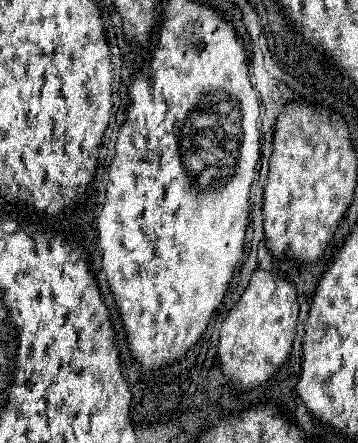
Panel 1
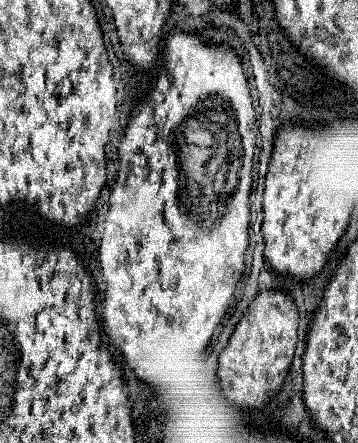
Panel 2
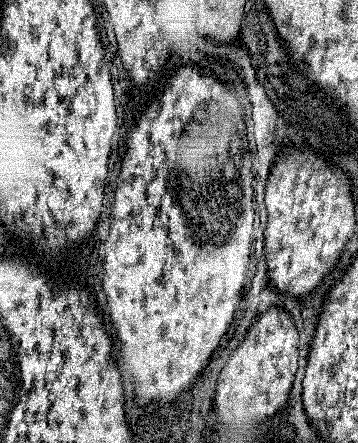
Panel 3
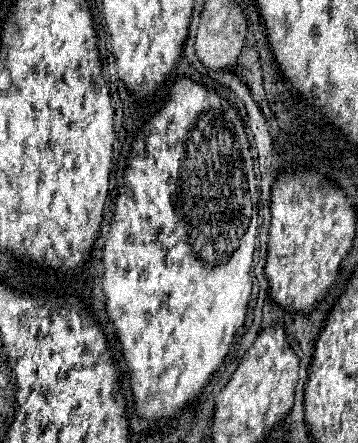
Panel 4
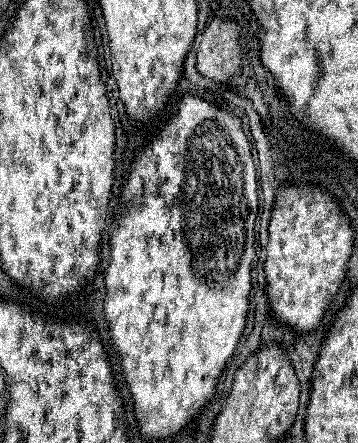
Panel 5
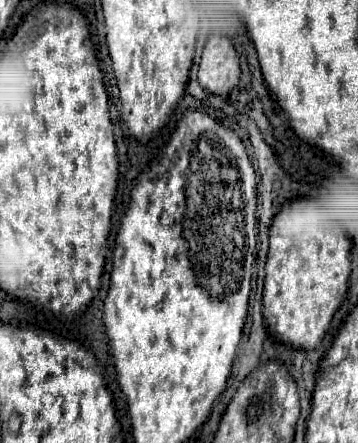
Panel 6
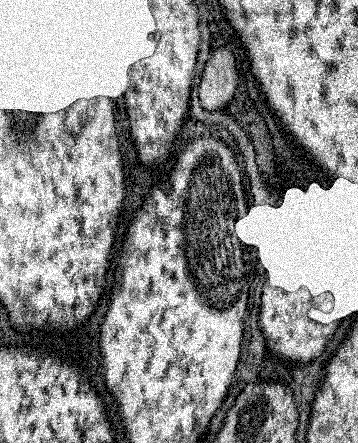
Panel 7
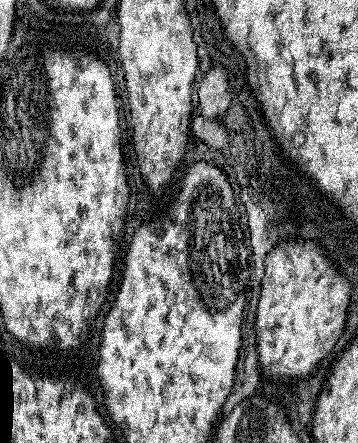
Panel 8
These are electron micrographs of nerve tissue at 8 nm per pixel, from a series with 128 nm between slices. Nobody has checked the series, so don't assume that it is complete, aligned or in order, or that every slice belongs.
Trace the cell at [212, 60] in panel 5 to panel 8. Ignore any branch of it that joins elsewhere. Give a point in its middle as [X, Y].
[215, 101]

